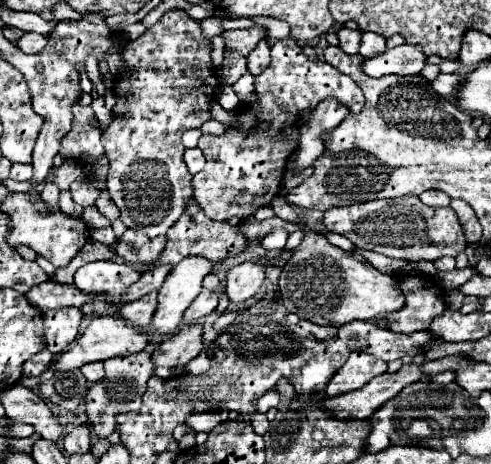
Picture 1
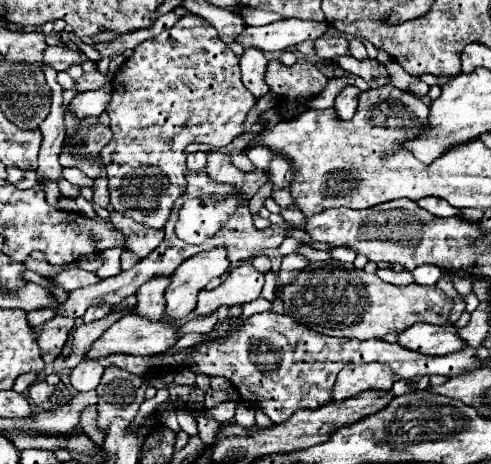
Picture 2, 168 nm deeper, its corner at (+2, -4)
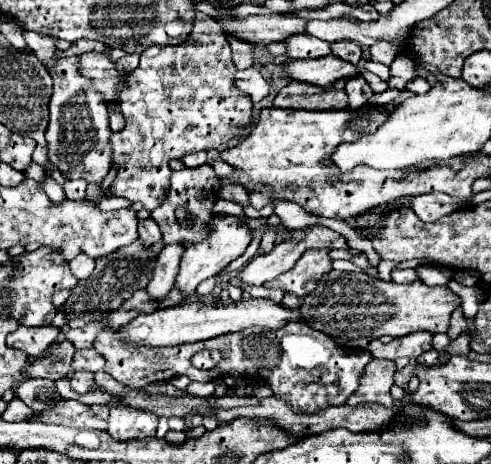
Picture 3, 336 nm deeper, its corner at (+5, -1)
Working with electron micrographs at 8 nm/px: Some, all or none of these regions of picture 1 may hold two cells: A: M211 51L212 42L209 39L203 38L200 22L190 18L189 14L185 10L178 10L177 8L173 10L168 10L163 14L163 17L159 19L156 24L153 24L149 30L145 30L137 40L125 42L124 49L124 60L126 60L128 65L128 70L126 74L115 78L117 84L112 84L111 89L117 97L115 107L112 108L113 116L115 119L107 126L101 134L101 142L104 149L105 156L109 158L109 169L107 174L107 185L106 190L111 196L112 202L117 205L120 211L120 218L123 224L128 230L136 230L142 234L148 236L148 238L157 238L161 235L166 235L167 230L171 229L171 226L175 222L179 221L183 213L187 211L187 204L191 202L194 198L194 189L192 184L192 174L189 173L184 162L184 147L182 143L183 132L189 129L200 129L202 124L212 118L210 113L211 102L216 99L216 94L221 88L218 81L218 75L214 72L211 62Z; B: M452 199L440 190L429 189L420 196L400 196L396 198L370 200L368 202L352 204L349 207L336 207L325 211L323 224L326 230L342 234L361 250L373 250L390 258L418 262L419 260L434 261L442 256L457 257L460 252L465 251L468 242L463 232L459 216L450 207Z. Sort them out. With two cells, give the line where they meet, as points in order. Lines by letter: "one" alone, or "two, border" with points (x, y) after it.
A: one
B: two, border (417, 197), (425, 204), (433, 207), (449, 207)

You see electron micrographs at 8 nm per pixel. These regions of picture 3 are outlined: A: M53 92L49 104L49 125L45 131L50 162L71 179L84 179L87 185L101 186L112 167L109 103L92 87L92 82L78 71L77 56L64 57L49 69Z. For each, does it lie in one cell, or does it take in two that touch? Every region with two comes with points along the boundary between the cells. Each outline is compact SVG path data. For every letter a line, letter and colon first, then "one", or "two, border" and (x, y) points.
A: one

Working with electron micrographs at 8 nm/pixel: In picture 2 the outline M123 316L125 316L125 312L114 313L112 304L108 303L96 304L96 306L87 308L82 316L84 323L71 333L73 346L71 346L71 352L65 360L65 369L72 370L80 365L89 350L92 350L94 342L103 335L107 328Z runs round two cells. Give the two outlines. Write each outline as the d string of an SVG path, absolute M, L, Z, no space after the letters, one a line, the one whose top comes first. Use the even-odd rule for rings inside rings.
M101 303L96 304L96 306L90 306L82 316L83 322L85 324L89 324L90 322L94 322L95 320L105 317L109 312L112 312L112 304Z
M114 311L106 314L105 317L90 322L89 324L83 323L79 328L72 331L73 346L71 352L65 360L65 369L72 370L72 368L80 365L89 350L92 350L94 342L103 335L107 328L111 327L114 322L119 321L120 318L125 316L125 312L114 313Z

